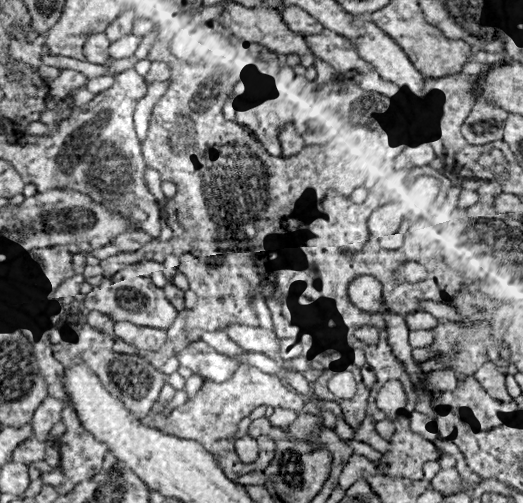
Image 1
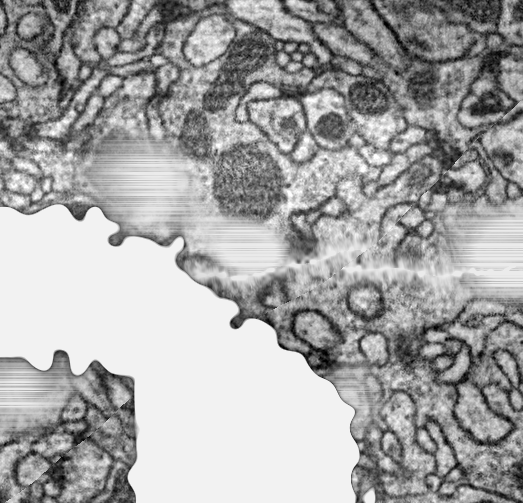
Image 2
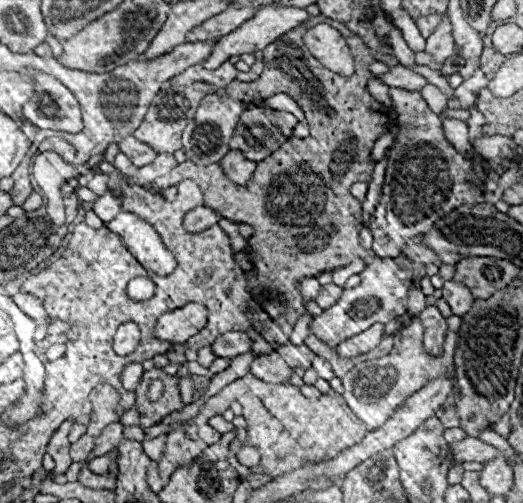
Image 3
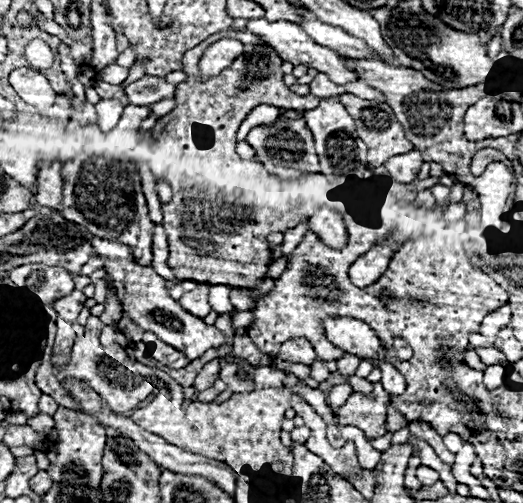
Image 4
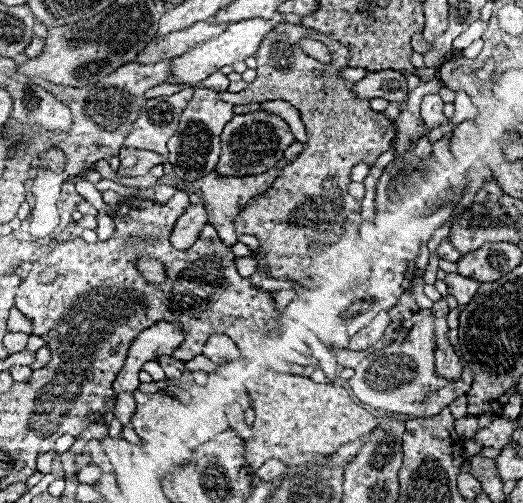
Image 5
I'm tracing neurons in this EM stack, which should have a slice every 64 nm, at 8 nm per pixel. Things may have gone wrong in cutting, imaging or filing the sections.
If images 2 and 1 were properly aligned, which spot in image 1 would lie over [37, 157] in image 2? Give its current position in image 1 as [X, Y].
[23, 159]

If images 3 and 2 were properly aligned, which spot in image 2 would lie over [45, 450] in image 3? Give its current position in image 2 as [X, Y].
[459, 460]

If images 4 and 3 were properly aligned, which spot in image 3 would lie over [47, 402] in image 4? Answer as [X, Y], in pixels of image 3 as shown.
[452, 414]

